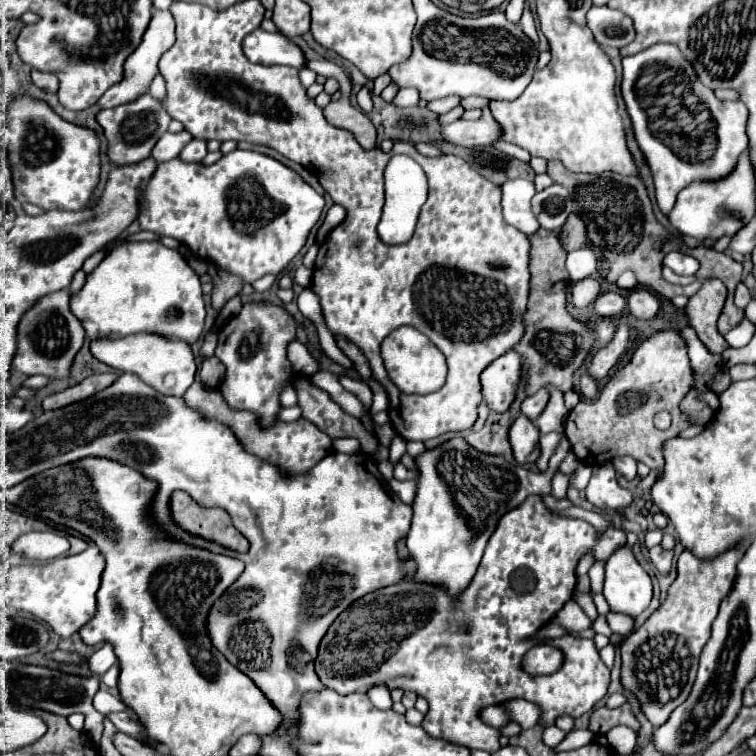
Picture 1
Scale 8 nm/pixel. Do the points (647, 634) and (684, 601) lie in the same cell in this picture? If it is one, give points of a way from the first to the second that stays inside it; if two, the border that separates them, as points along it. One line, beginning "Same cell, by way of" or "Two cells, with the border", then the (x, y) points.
Same cell, by way of (662, 617)

